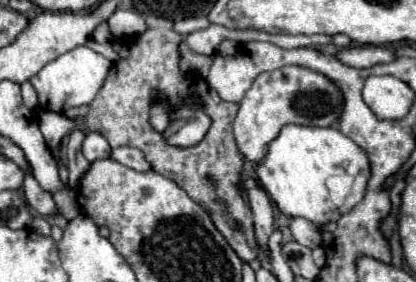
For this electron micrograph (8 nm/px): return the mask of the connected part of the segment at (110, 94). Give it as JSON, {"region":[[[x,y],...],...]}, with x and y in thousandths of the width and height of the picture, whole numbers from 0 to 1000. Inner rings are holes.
{"region":[[[356,57],[351,78],[356,78],[356,113],[337,121],[322,142],[322,156],[313,163],[313,206],[284,213],[269,234],[250,305],[240,312],[226,362],[216,369],[202,454],[221,468],[240,468],[269,525],[284,518],[337,525],[351,567],[365,582],[365,603],[409,631],[433,667],[442,667],[442,681],[510,766],[514,801],[534,823],[534,837],[558,872],[558,887],[587,929],[601,929],[620,908],[620,858],[611,844],[606,745],[596,738],[577,681],[582,546],[572,539],[572,518],[563,518],[563,475],[558,475],[558,440],[577,376],[558,362],[538,362],[495,291],[481,291],[466,270],[433,262],[428,156],[438,128],[418,113],[413,71]],[[365,319],[380,319],[375,355],[404,362],[413,376],[433,369],[457,333],[481,355],[486,383],[500,397],[500,411],[510,411],[510,454],[471,525],[404,525],[394,482],[365,468],[356,440],[356,397],[370,362],[361,348]]]}

